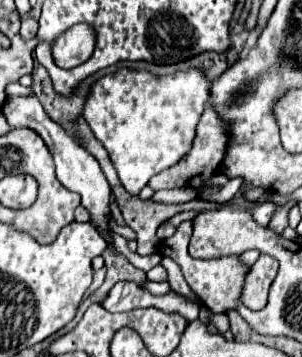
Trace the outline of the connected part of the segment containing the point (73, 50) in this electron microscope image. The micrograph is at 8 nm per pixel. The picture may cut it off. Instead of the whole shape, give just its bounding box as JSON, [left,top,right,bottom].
[51,24,95,68]

